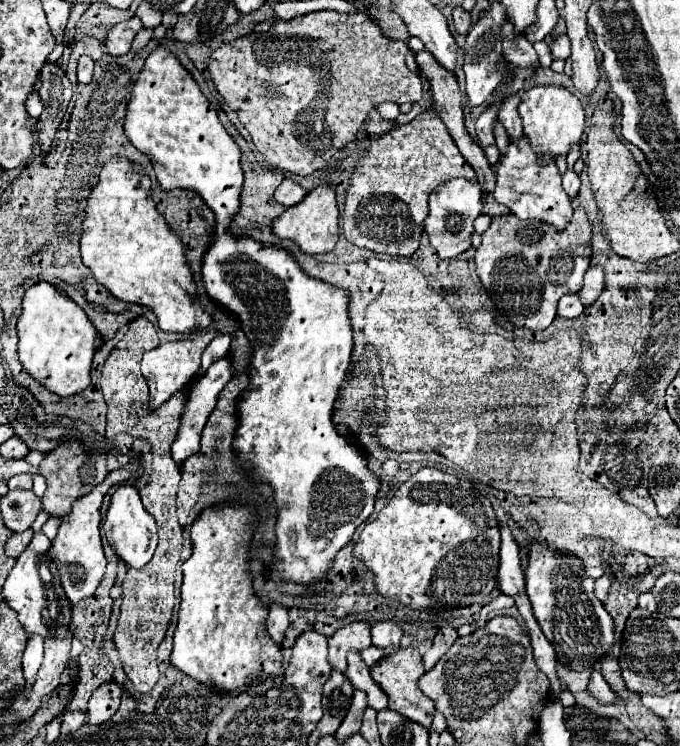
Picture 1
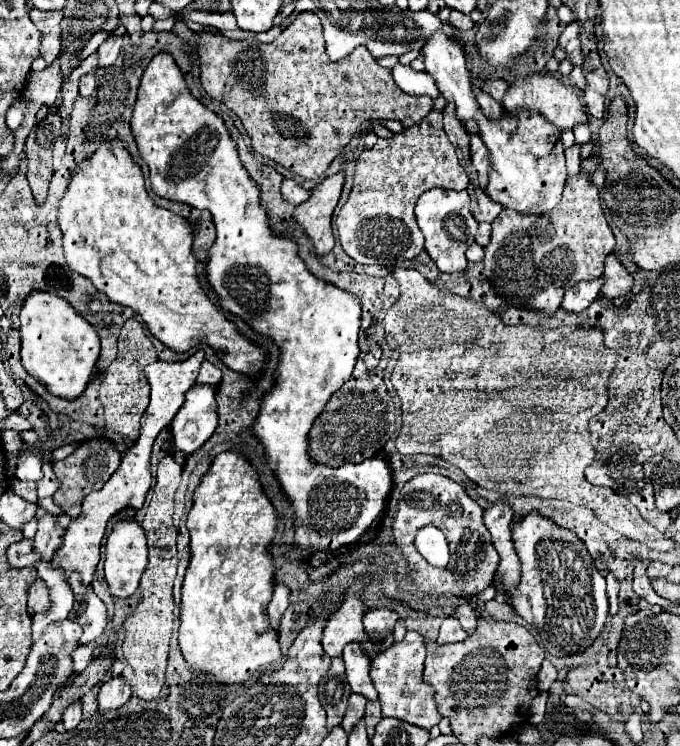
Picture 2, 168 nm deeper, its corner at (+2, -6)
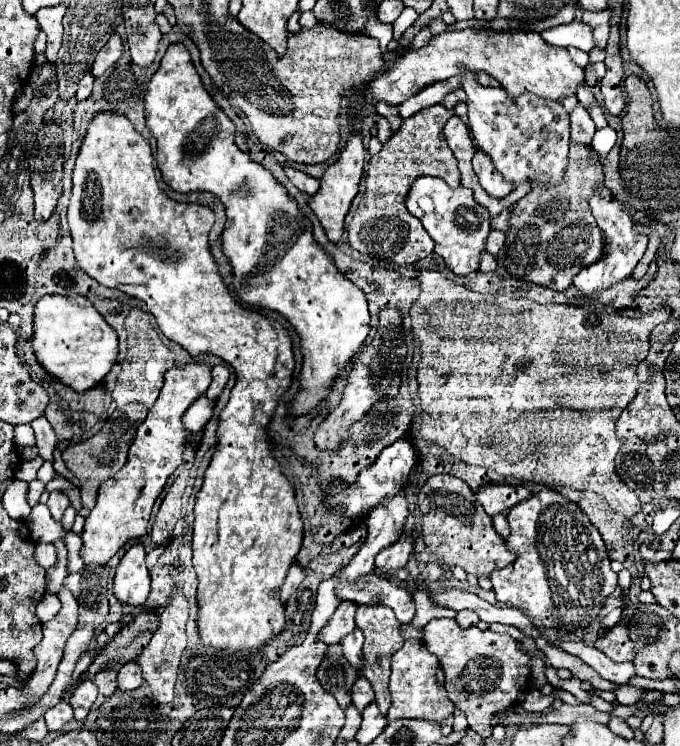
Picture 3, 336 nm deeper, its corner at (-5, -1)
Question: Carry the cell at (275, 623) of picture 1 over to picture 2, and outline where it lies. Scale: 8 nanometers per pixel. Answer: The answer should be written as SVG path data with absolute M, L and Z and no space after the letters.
M276 585L274 589L274 595L272 595L272 601L268 605L268 615L270 615L270 623L274 629L280 627L280 619L286 611L286 607L290 605L288 603L288 597L290 597L290 589L286 585Z

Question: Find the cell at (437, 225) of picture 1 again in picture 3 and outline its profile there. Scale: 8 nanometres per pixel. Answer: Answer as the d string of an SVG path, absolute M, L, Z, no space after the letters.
M421 176L413 182L407 194L407 208L421 220L425 230L435 242L435 252L445 260L453 274L467 276L479 268L479 254L485 250L485 238L489 234L489 214L473 200L469 188L449 188L441 178Z

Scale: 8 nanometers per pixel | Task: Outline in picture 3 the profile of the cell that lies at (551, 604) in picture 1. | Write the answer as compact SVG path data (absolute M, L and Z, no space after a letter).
M549 488L511 508L507 520L511 534L505 544L515 554L515 562L491 574L497 600L519 608L549 632L585 630L617 588L617 574L611 570L597 528L577 504Z

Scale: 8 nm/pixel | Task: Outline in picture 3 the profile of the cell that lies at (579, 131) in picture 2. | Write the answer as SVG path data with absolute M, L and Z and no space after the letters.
M583 84L583 86L577 90L577 100L581 102L581 106L583 106L585 110L589 110L589 106L595 104L595 96L593 96L593 92L591 92L591 88L589 88L587 84Z

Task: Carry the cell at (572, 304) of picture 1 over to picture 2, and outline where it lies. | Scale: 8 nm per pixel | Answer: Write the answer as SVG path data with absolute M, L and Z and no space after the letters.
M594 279L594 281L586 281L586 283L578 283L576 287L570 287L564 295L562 301L562 309L570 311L570 313L580 313L584 311L592 301L596 301L600 297L600 289L604 285L604 279Z

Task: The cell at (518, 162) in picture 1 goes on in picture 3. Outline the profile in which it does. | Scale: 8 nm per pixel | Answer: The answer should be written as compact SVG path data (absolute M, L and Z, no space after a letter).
M461 70L461 88L467 94L467 118L469 118L469 126L471 132L477 140L477 146L487 152L491 156L491 162L495 166L497 172L501 172L501 176L513 184L531 184L531 186L557 186L563 182L565 178L565 170L567 170L567 162L569 162L569 114L567 110L559 104L559 102L551 102L547 98L539 98L531 92L521 94L517 98L509 98L507 92L503 92L501 88L483 88L477 80L475 80L475 72L473 70Z

